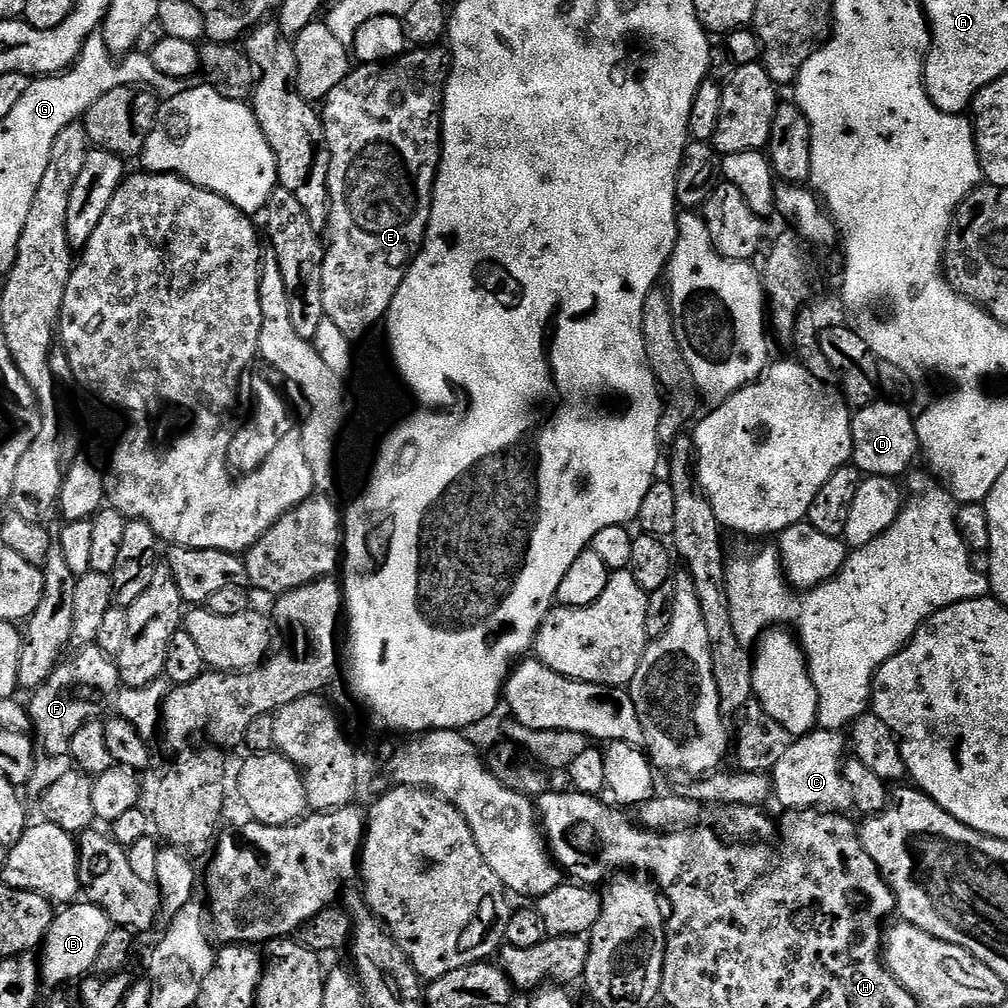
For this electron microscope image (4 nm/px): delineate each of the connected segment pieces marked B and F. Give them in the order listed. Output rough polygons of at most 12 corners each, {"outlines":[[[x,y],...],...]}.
{"outlines":[[[97,904],[55,913],[38,963],[43,983],[89,975],[114,927]],[[80,646],[26,704],[43,797],[73,771],[70,742],[122,688],[113,657]]]}

